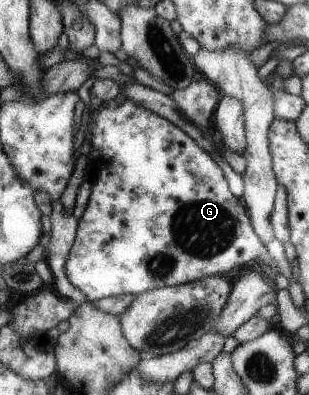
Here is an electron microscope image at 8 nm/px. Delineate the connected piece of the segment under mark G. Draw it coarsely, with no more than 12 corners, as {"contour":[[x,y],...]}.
{"contour":[[89,108],[64,262],[94,302],[261,260],[220,168],[165,117]]}

